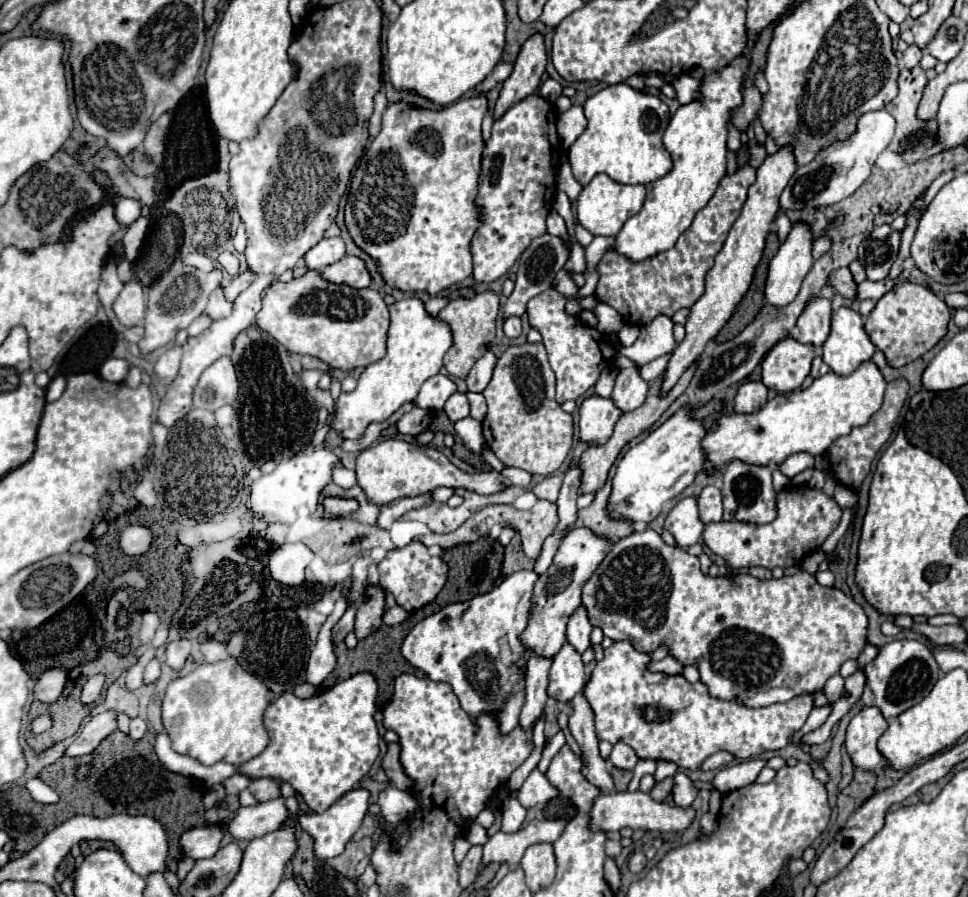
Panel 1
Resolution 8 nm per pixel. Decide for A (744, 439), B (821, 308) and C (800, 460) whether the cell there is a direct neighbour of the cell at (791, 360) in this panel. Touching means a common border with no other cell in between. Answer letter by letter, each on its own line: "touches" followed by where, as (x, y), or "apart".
A: touches (788, 391)
B: touches (804, 343)
C: apart

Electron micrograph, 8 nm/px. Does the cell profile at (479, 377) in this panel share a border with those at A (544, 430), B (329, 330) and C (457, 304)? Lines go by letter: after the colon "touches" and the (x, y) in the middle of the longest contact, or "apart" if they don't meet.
A: touches (491, 376)
B: apart
C: touches (475, 362)

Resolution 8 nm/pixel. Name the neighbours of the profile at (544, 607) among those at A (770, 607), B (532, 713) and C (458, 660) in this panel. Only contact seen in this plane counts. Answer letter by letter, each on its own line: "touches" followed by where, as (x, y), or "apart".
A: touches (593, 573)
B: touches (539, 653)
C: touches (529, 615)

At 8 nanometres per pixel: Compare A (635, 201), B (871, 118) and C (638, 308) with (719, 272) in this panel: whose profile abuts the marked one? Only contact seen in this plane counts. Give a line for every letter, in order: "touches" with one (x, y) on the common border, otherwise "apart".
A: apart
B: touches (785, 187)
C: touches (725, 240)

